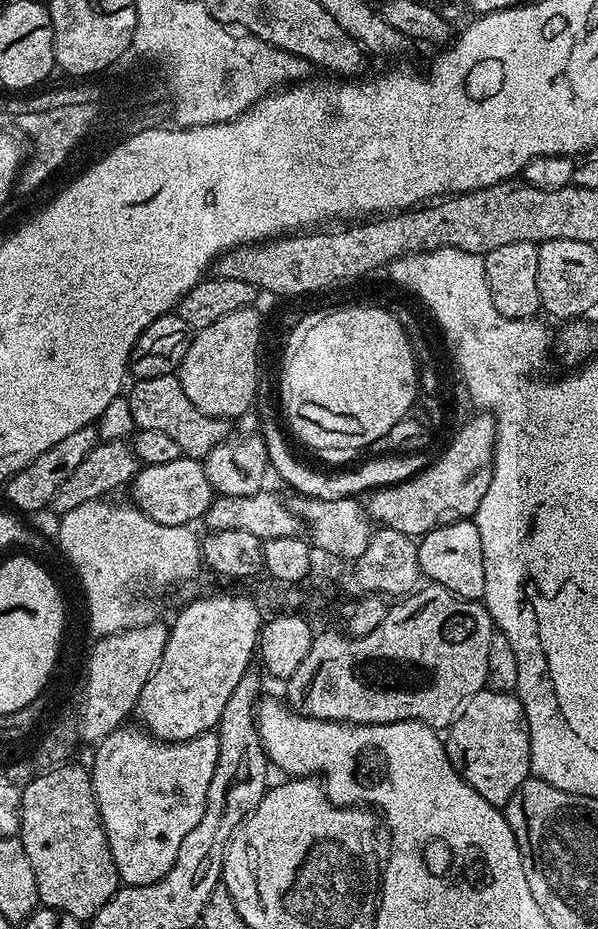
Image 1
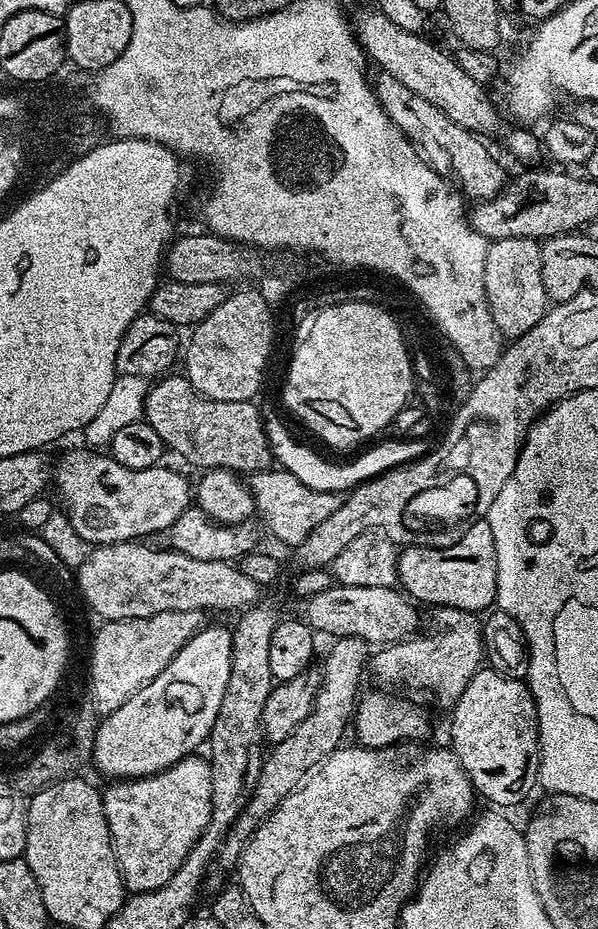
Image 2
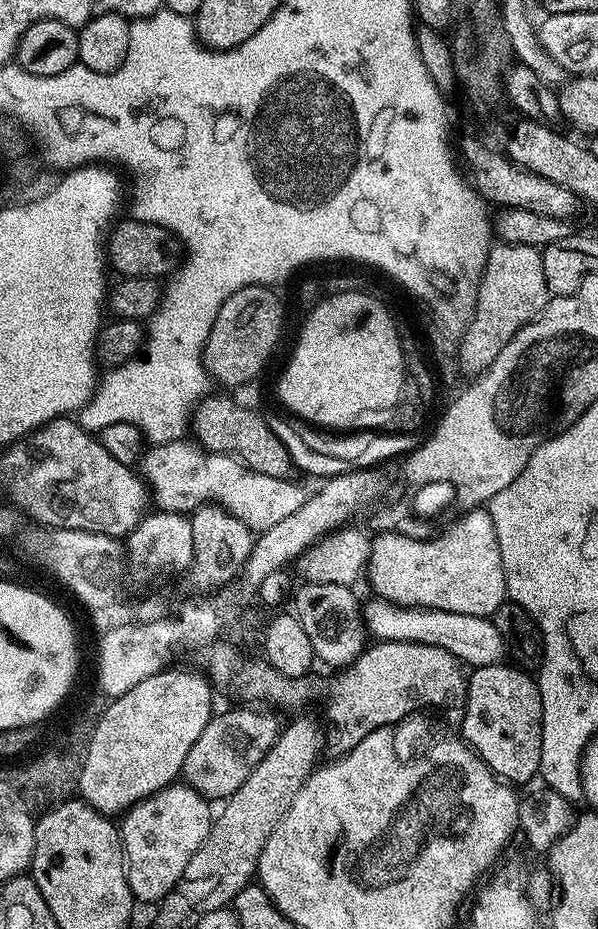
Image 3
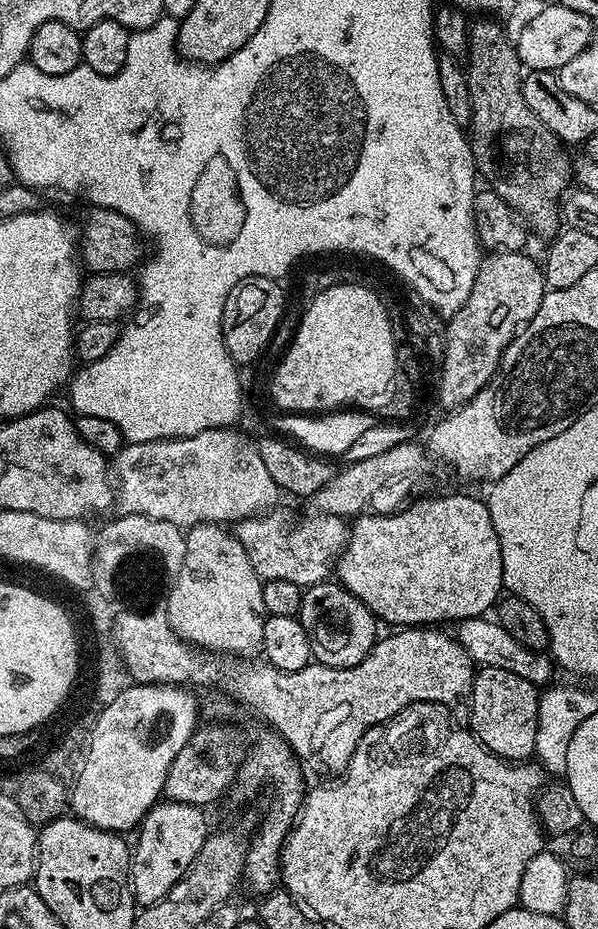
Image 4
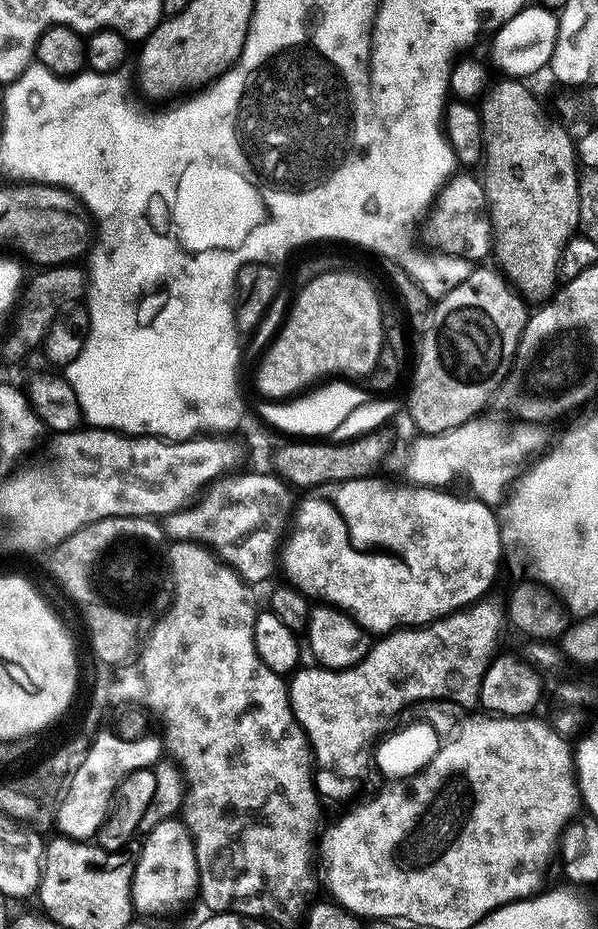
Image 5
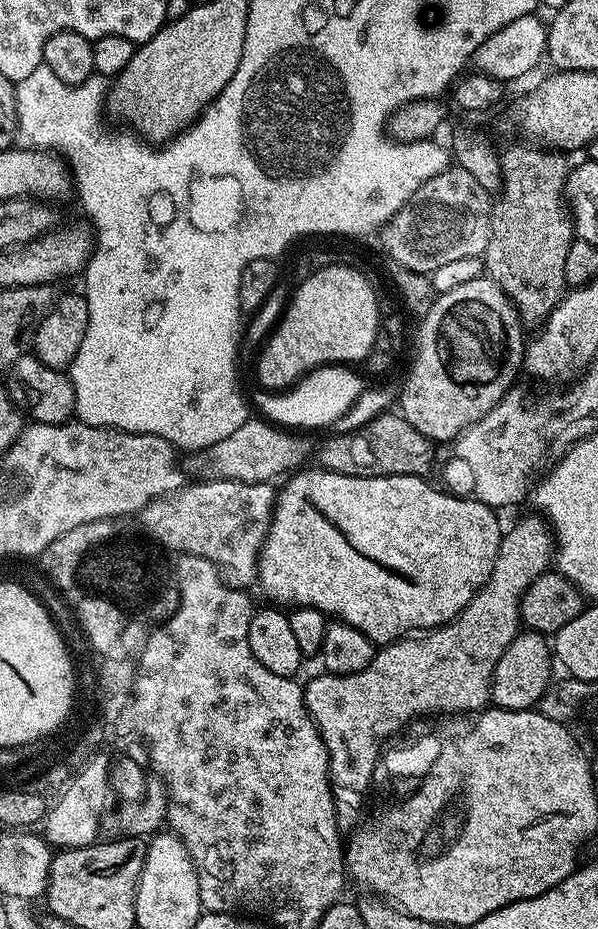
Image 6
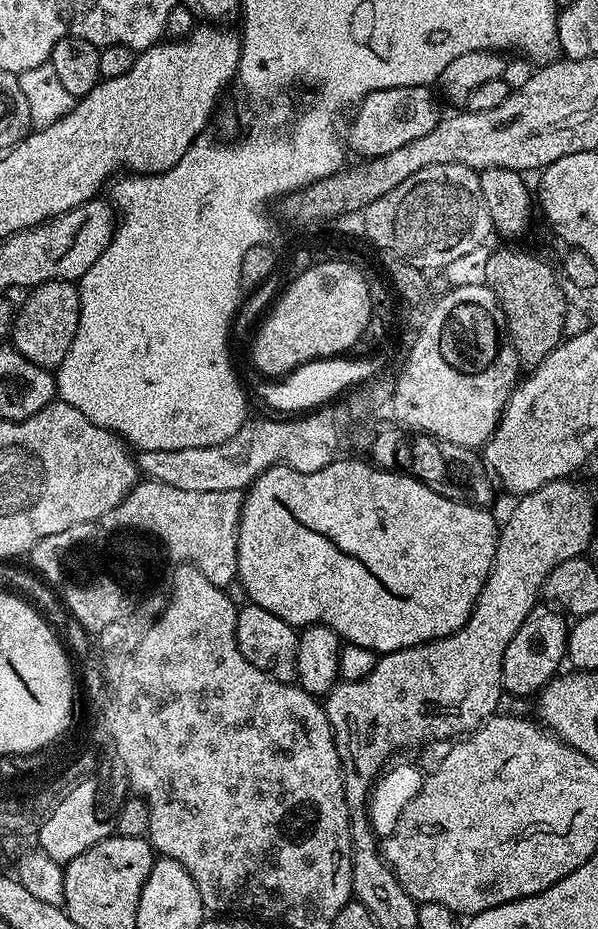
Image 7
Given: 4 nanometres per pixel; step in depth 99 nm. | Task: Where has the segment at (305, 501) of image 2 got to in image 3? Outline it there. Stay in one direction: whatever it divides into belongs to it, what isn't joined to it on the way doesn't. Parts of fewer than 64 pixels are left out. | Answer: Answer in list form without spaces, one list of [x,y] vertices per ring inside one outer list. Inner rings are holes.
[[[187,439],[169,444],[152,444],[144,453],[143,468],[143,479],[157,509],[191,514],[203,504],[218,503],[256,534],[270,530],[270,526],[278,526],[282,518],[290,518],[290,514],[294,514],[306,499],[306,491],[302,485],[295,484],[295,479],[283,480],[258,474],[244,467],[234,456],[207,452]]]

